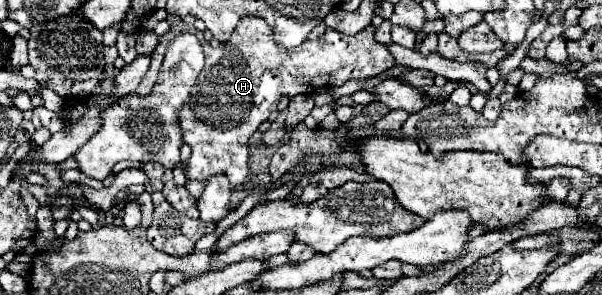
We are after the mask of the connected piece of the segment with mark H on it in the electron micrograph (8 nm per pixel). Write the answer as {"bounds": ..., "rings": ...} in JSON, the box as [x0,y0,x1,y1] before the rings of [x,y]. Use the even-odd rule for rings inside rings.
{"bounds":[137,18,395,188],"rings":[[[241,18],[231,38],[219,48],[213,48],[207,40],[203,40],[201,32],[195,26],[179,22],[171,26],[171,30],[159,40],[159,46],[151,56],[151,66],[137,86],[137,94],[151,94],[153,80],[157,80],[157,72],[161,68],[169,40],[179,36],[181,32],[197,34],[205,52],[205,66],[189,96],[189,102],[181,108],[179,114],[183,140],[191,146],[185,176],[189,180],[207,180],[209,176],[223,172],[229,176],[233,188],[243,184],[247,176],[249,136],[257,130],[261,122],[269,118],[271,112],[277,110],[281,96],[293,98],[299,94],[313,94],[317,88],[323,86],[339,86],[351,76],[371,78],[395,66],[389,50],[383,44],[375,42],[373,26],[367,26],[355,36],[339,34],[337,30],[327,28],[321,38],[305,40],[301,46],[287,50],[275,44],[275,40],[271,38],[271,26],[267,26],[263,18]]]}

